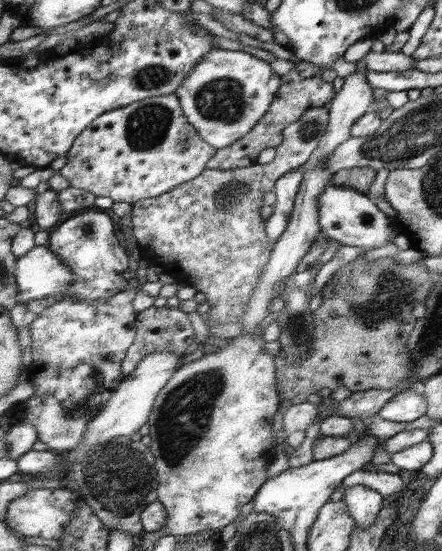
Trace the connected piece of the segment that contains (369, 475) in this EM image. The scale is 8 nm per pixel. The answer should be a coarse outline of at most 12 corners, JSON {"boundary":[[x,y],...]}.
{"boundary":[[384,471],[352,472],[336,488],[331,501],[344,498],[347,487],[363,485],[384,498],[403,495],[402,475]]}

